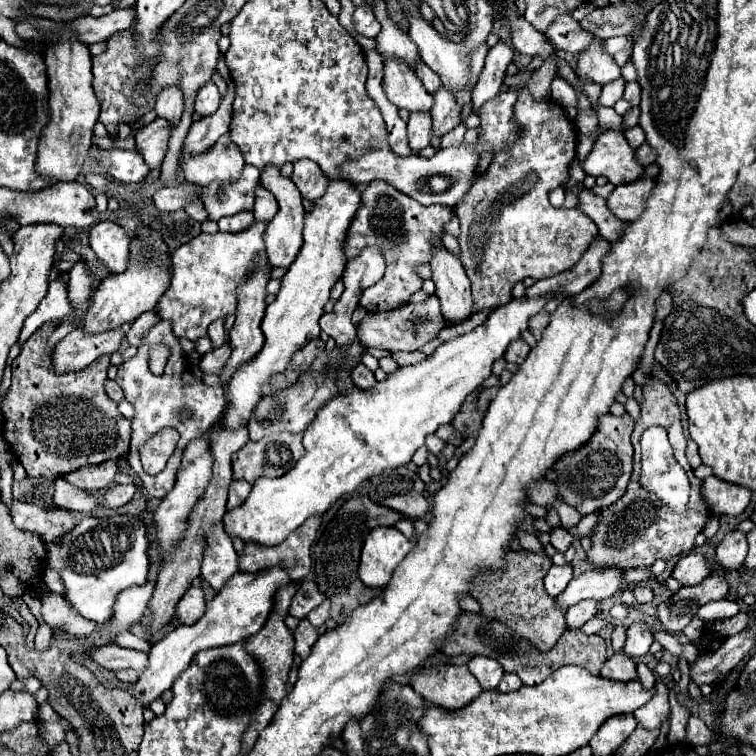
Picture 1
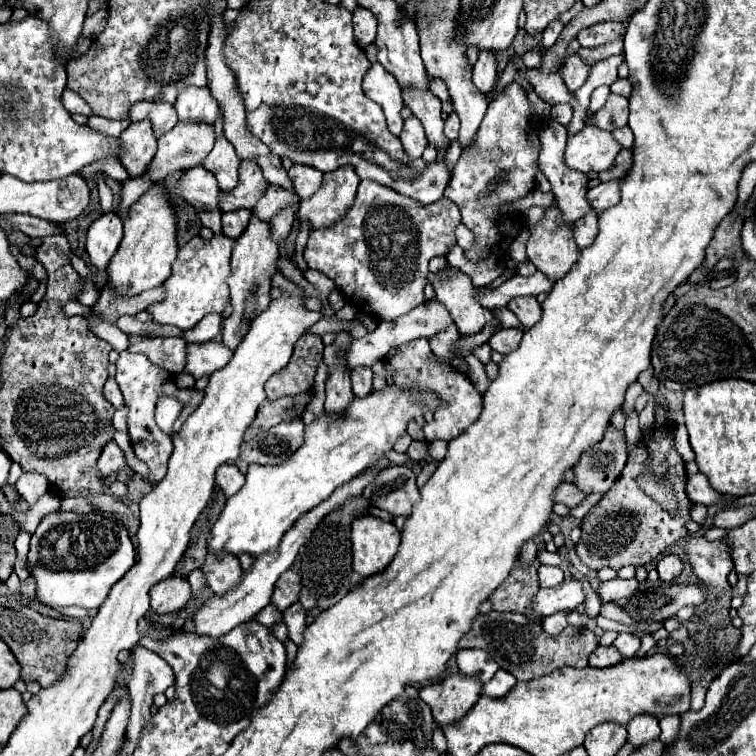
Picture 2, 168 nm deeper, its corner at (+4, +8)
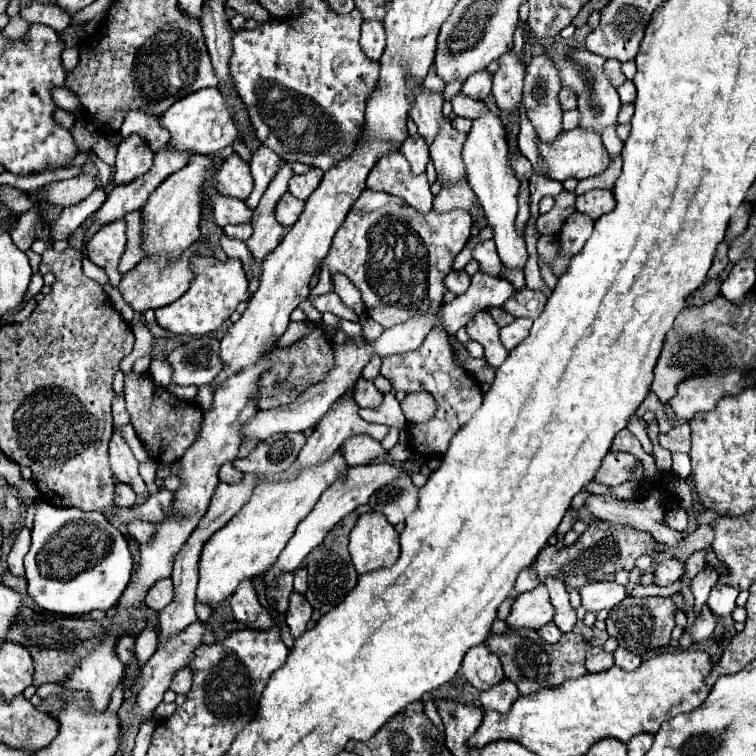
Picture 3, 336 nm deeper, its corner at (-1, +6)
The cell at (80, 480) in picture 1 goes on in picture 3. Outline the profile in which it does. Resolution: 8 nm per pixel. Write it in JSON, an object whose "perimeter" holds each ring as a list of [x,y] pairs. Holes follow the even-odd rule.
{"perimeter":[[[119,431],[113,433],[111,443],[109,443],[109,463],[111,463],[113,475],[121,483],[131,485],[137,495],[147,493],[147,485],[143,483],[143,479],[139,477],[139,471],[137,471],[139,463],[135,459],[135,455],[131,453],[131,449],[127,447],[127,443],[123,441],[123,437],[119,435]]]}

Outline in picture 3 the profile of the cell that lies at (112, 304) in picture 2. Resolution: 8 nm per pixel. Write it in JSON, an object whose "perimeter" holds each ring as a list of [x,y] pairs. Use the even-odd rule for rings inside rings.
{"perimeter":[[[191,245],[187,253],[183,253],[179,261],[175,261],[175,265],[167,265],[167,261],[141,261],[135,269],[125,273],[119,283],[125,303],[129,303],[133,311],[143,313],[147,309],[159,309],[177,301],[189,289],[189,283],[193,279],[193,273],[189,269],[189,259],[193,255],[195,255],[195,245]]]}

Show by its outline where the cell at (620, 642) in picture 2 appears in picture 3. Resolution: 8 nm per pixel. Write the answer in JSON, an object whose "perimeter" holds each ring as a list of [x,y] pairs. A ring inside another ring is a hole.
{"perimeter":[[[617,647],[617,651],[613,655],[615,655],[615,665],[623,667],[627,671],[633,671],[633,669],[637,669],[641,665],[641,657],[627,651],[627,649],[623,649],[623,647]]]}

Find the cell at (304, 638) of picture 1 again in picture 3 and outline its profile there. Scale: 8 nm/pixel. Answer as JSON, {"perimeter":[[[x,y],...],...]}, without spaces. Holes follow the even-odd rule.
{"perimeter":[[[293,593],[293,595],[291,595],[289,609],[287,609],[287,613],[285,613],[285,621],[287,621],[293,637],[299,637],[299,635],[307,629],[307,623],[309,623],[309,619],[311,619],[311,613],[313,613],[313,609],[311,609],[309,601],[307,601],[303,595]]]}

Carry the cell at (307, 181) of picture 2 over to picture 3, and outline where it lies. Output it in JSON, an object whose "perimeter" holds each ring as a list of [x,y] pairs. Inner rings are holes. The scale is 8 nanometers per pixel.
{"perimeter":[[[309,169],[307,173],[303,173],[303,175],[293,175],[291,179],[289,179],[289,191],[295,195],[295,197],[299,197],[299,199],[307,199],[317,187],[319,187],[319,183],[321,183],[321,179],[323,179],[323,171],[319,171],[319,169]]]}

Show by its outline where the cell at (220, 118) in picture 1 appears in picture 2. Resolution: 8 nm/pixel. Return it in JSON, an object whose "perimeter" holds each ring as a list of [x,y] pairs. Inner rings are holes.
{"perimeter":[[[178,123],[158,139],[158,151],[146,167],[146,179],[158,183],[176,171],[196,167],[214,147],[214,127],[206,123]]]}

